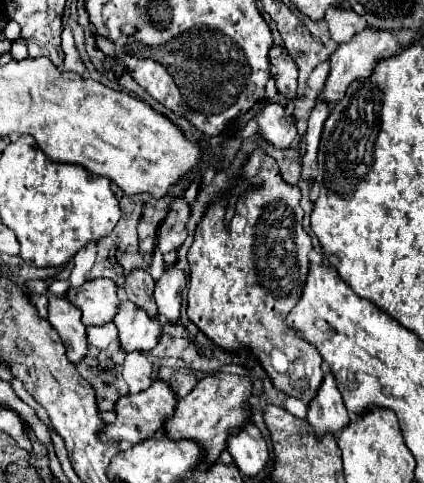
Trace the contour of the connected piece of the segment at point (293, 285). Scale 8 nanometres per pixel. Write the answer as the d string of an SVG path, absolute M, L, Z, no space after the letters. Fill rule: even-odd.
M255 149L249 155L239 177L257 177L261 185L259 189L251 189L251 193L243 193L243 197L239 197L235 207L235 217L229 225L225 225L227 193L207 205L207 211L197 225L193 245L187 253L187 261L191 269L187 315L219 347L227 351L249 347L259 359L259 363L263 365L263 369L269 373L277 389L281 389L287 395L299 397L303 403L311 401L307 411L307 421L315 429L317 437L325 435L327 431L337 433L347 425L349 413L335 385L335 377L331 371L327 371L327 375L323 373L323 359L319 357L319 351L315 349L315 345L311 345L309 341L303 341L303 337L299 337L295 329L289 329L285 321L287 313L291 313L291 309L299 303L299 293L303 293L303 281L307 279L309 265L311 265L309 253L313 251L311 237L303 229L303 209L299 205L301 189L297 185L289 185L283 181L277 161L269 157L263 149Z

